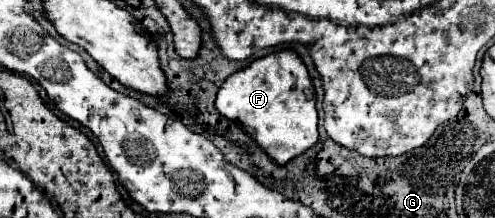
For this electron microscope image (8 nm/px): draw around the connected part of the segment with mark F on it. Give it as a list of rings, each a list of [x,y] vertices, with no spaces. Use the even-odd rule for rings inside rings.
[[[280,49],[254,59],[246,69],[232,73],[220,87],[216,109],[246,129],[276,163],[288,163],[318,141],[318,113],[310,73],[294,49]]]

